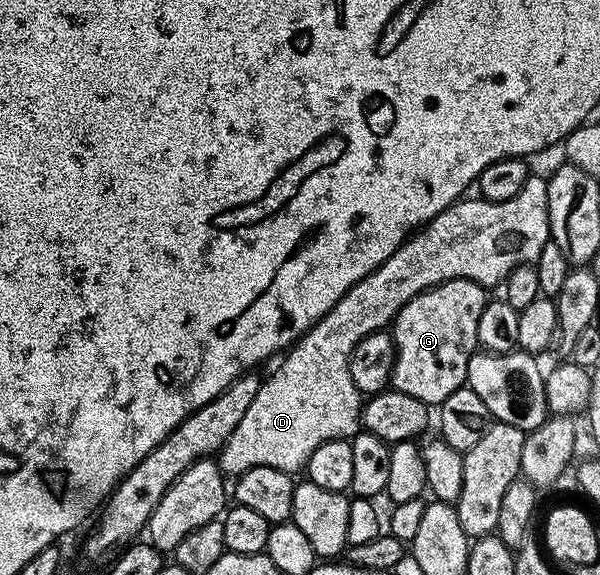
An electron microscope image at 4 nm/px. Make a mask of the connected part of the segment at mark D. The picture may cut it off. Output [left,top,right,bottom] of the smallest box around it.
[218,176,551,476]

